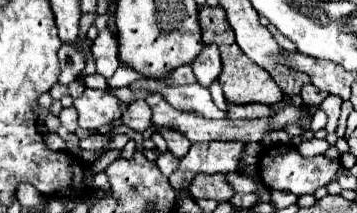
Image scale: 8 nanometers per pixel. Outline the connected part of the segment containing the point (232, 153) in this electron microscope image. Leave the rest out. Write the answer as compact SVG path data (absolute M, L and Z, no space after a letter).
M204 142L192 144L190 152L180 158L178 170L168 178L174 190L188 190L196 174L230 174L236 172L244 144L242 142Z

